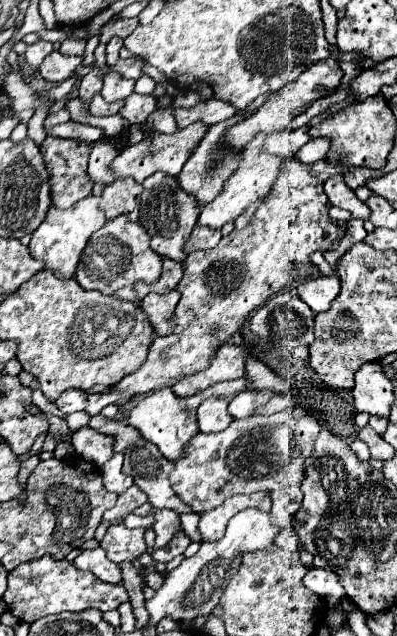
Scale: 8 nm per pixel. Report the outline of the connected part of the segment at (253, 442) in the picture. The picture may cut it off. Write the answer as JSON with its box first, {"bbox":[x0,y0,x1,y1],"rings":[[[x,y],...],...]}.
{"bbox":[169,405,319,527],"rings":[[[293,405],[275,415],[237,419],[219,433],[199,431],[185,445],[183,457],[173,461],[175,469],[169,475],[171,487],[195,513],[205,513],[239,493],[269,491],[273,499],[273,523],[287,527],[301,505],[299,483],[303,479],[303,463],[313,453],[313,439],[319,429],[319,423],[311,415]]]}

